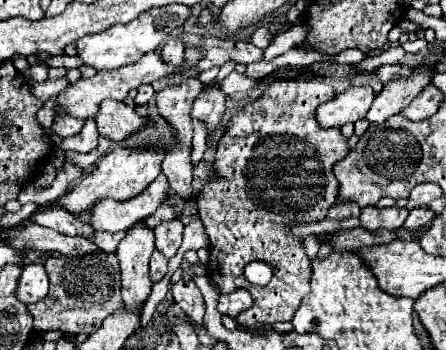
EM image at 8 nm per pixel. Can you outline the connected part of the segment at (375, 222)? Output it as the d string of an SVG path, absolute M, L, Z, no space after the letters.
M366 206L366 208L362 208L362 214L360 214L360 226L366 230L378 230L378 228L398 230L404 224L406 216L408 216L406 208Z

